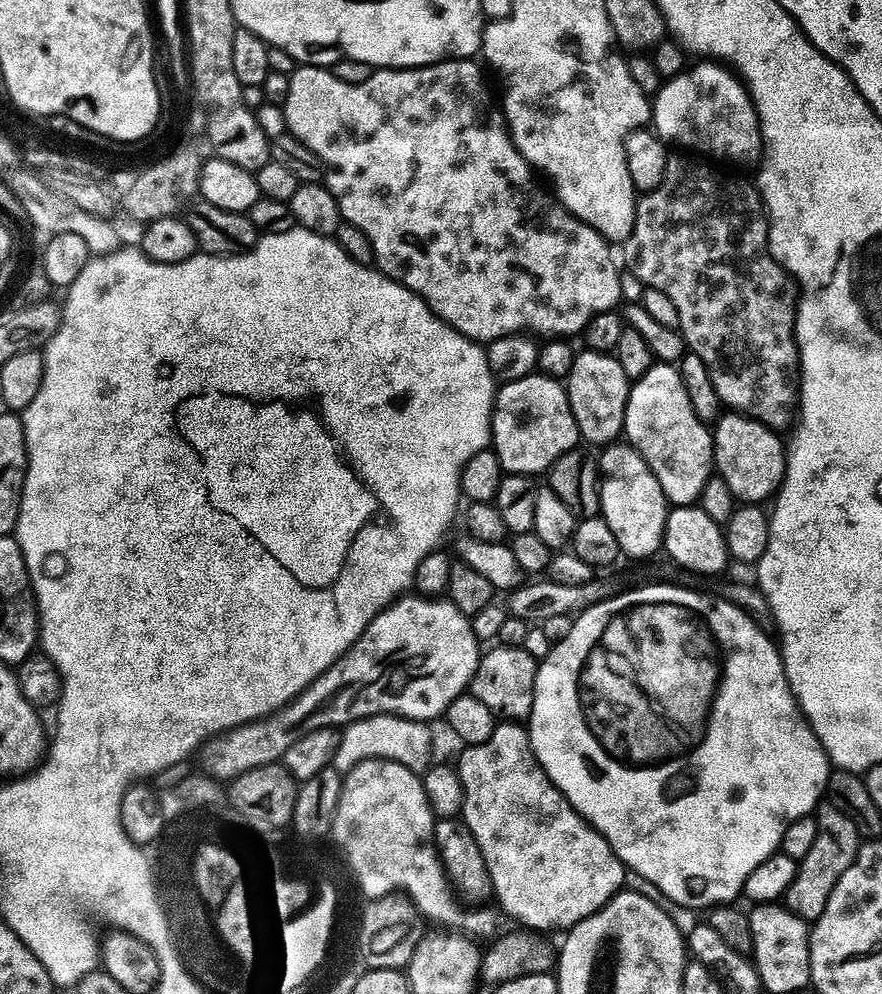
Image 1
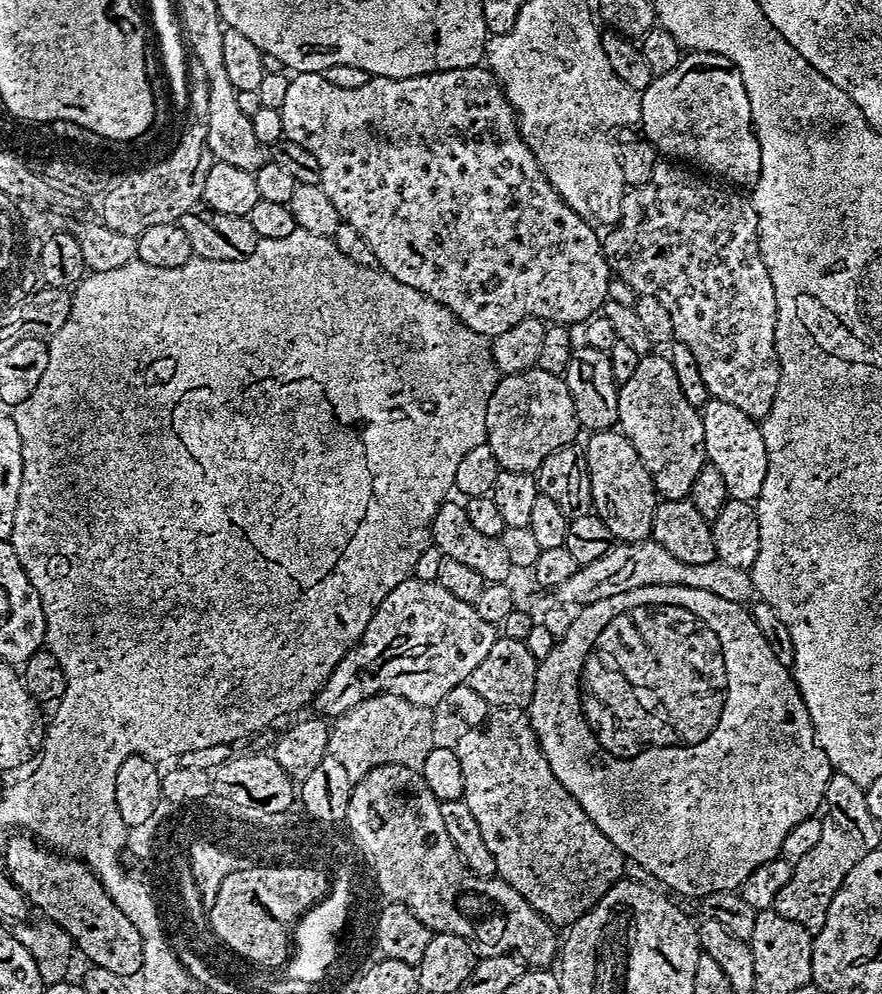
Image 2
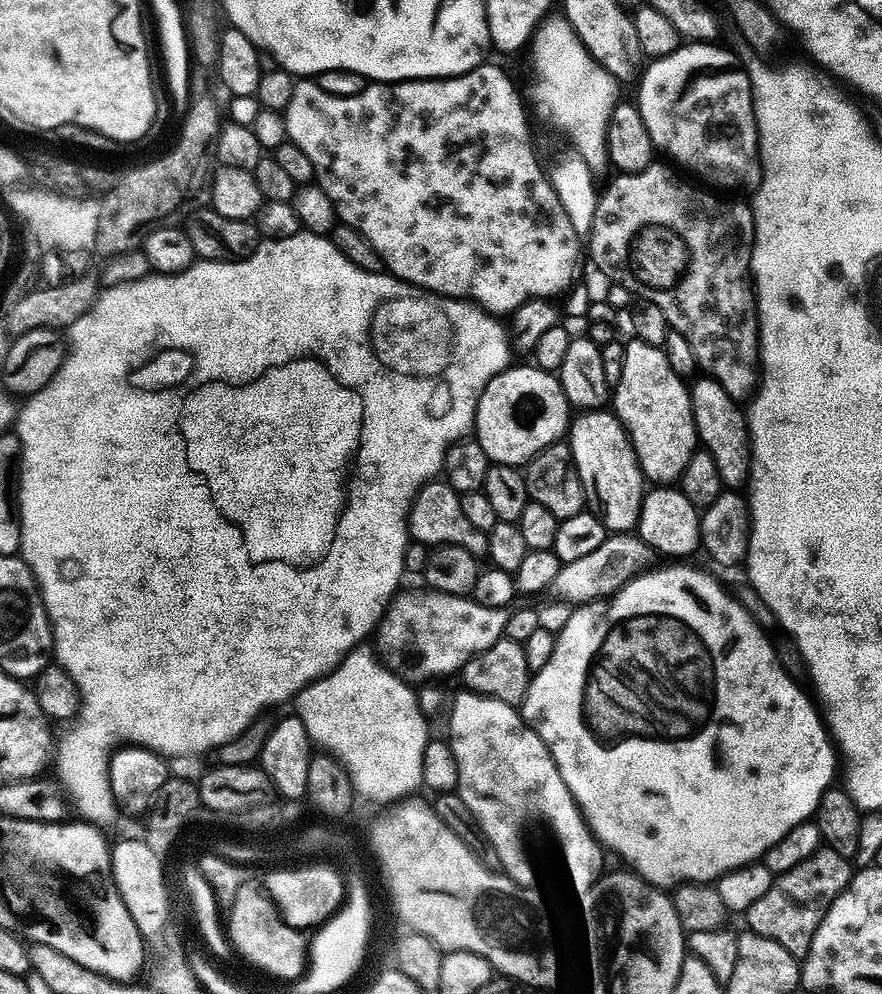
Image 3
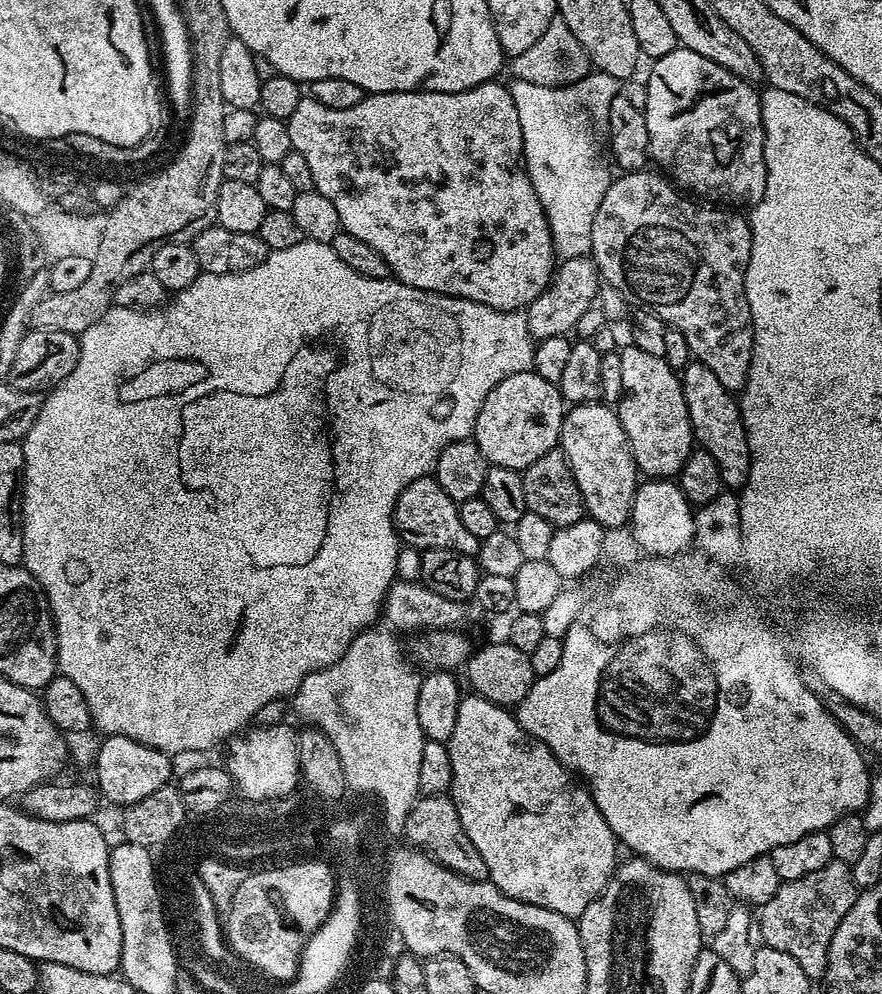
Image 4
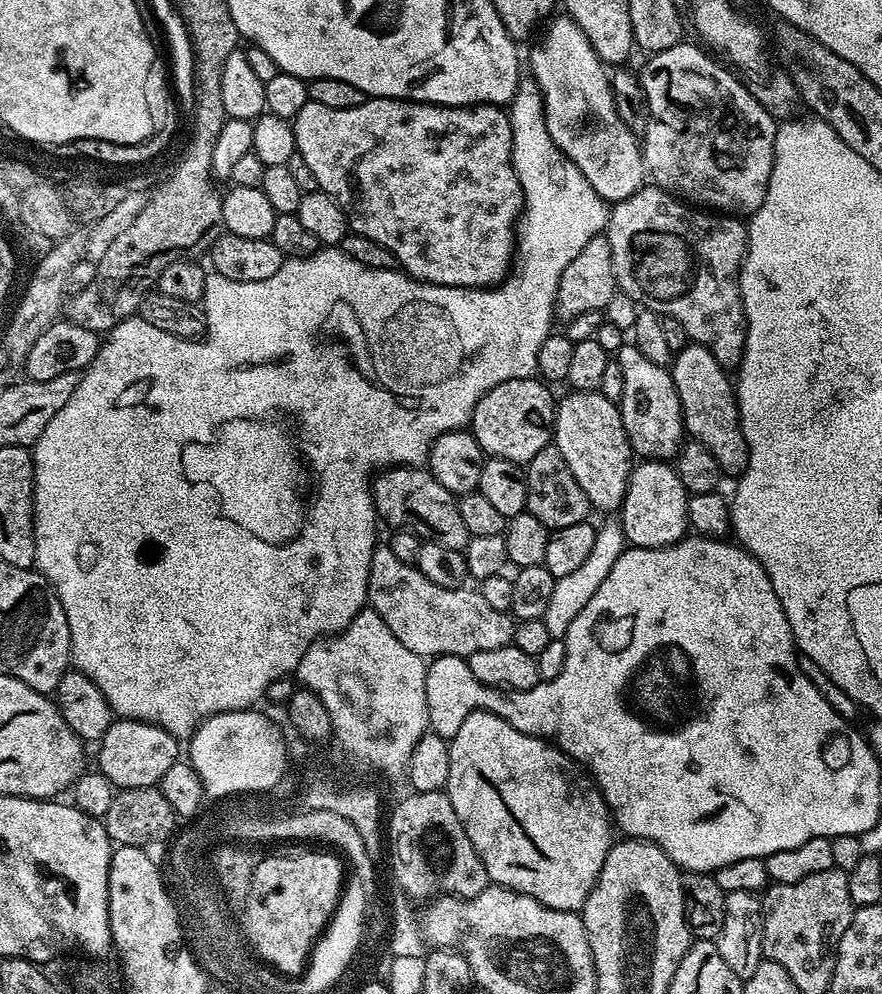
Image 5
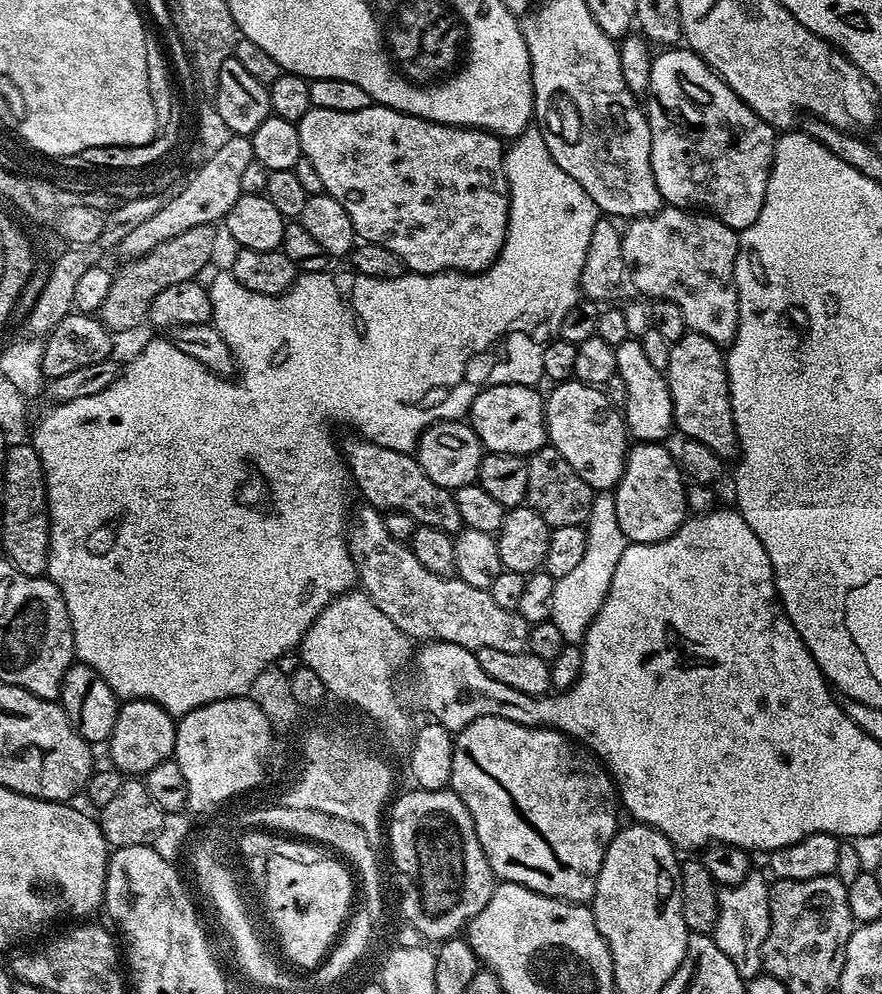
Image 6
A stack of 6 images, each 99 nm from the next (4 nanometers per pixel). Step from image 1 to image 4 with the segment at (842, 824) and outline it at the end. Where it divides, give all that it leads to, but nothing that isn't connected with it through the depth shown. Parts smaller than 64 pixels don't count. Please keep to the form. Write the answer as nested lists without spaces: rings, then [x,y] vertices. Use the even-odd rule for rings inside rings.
[[[832,859],[820,870],[806,874],[800,880],[785,880],[770,902],[759,905],[758,936],[767,947],[790,954],[794,962],[809,976],[823,977],[828,963],[828,946],[841,919],[850,910],[858,895],[852,880],[852,869],[842,861]]]

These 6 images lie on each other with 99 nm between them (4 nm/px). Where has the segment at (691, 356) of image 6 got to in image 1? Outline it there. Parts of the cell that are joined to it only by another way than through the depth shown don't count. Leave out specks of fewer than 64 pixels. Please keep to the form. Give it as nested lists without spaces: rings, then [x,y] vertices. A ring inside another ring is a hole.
[[[724,414],[715,421],[712,432],[714,445],[714,468],[718,475],[724,479],[726,486],[735,494],[740,502],[764,502],[769,499],[784,481],[784,462],[786,459],[786,444],[779,440],[777,433],[765,426],[762,422],[751,420],[748,416],[739,414]]]

